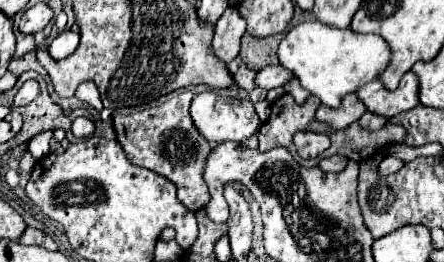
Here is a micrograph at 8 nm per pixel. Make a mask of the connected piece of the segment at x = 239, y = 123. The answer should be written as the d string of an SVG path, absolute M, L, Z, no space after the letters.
M203 91L193 97L191 119L197 125L197 129L203 133L203 137L211 143L223 143L223 141L241 143L256 133L260 126L254 104L249 99L237 99L231 95L221 95L217 91Z

